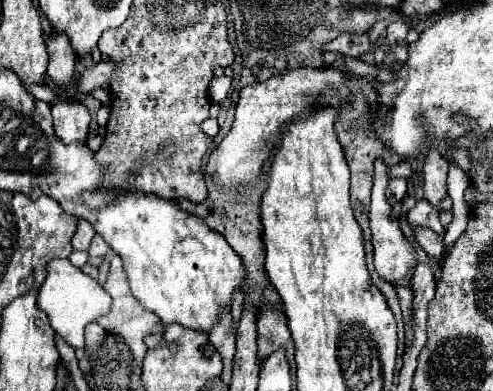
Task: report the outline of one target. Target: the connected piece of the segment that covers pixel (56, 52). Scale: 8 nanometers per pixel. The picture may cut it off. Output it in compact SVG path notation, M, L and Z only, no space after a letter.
M54 34L48 42L48 76L56 86L68 86L74 80L76 54L70 48L70 40L64 34Z

